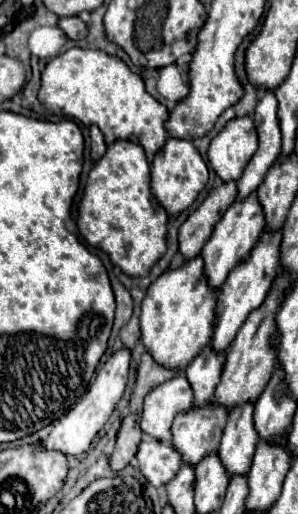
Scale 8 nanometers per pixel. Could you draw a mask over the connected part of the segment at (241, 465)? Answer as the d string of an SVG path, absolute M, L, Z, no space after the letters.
M236 405L236 409L230 409L228 413L228 423L218 449L228 475L248 473L252 465L258 443L256 429L252 429L252 413L254 405Z

